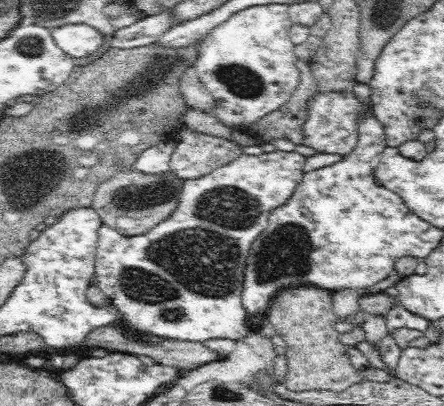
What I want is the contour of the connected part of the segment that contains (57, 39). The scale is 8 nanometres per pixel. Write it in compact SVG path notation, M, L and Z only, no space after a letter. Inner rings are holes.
M70 24L51 32L54 42L72 58L86 58L95 54L104 42L100 31L84 24Z

